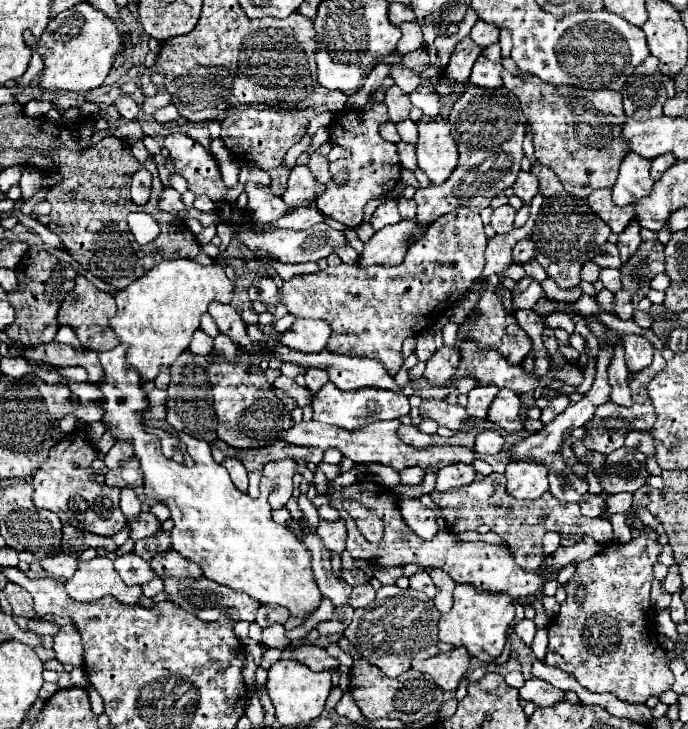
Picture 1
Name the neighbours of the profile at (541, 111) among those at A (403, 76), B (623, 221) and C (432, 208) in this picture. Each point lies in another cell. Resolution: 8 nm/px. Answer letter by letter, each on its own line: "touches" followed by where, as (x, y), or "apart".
A: apart
B: touches (597, 189)
C: touches (518, 101)

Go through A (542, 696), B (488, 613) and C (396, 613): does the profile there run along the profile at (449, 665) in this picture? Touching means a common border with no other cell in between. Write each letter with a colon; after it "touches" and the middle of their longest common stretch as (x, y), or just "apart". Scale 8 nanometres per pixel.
A: apart
B: touches (466, 649)
C: touches (423, 659)

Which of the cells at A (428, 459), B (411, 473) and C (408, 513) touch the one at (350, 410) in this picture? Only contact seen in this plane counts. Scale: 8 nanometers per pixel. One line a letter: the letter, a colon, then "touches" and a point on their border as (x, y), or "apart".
A: touches (354, 428)
B: apart
C: apart

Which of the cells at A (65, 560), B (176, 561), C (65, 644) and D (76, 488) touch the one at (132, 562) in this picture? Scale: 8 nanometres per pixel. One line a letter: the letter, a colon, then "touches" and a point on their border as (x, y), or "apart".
A: apart
B: touches (152, 569)
C: apart
D: apart

